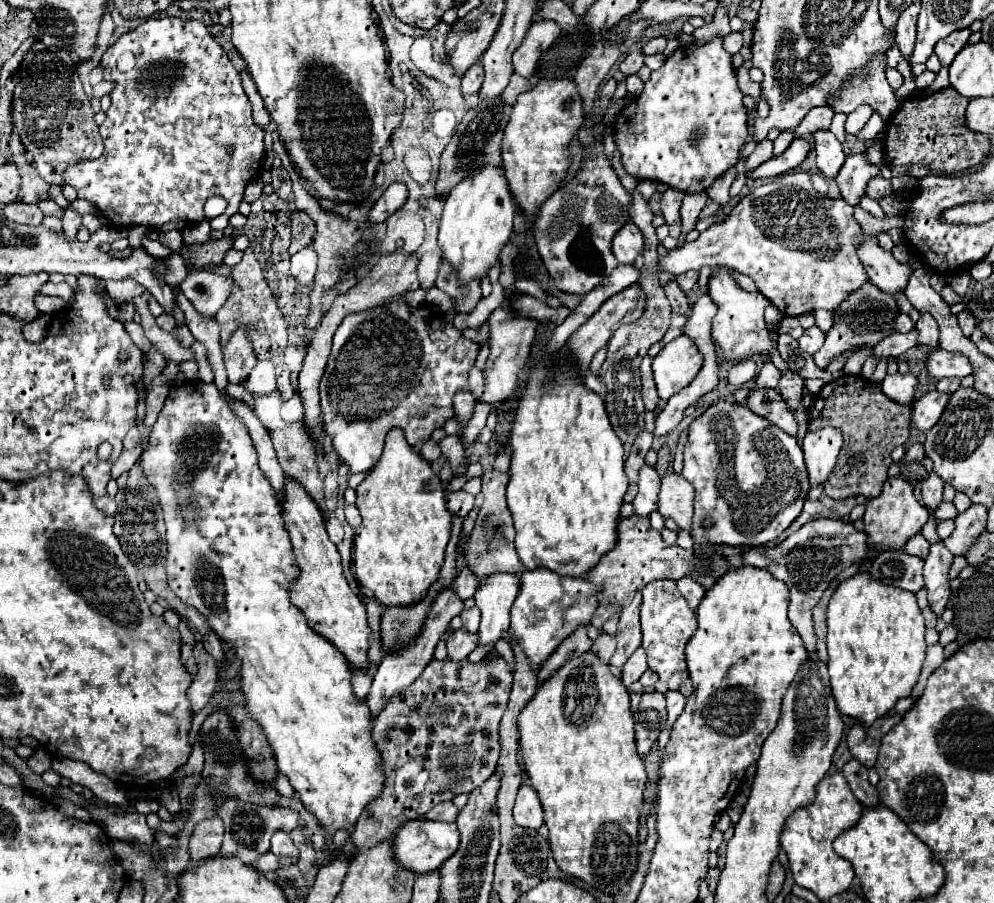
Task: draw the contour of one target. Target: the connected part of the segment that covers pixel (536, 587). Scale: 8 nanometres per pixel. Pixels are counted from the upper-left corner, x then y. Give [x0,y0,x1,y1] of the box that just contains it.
[511,567,597,673]

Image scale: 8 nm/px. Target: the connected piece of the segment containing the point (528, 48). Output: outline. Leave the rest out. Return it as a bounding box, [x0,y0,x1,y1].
[513,21,561,77]

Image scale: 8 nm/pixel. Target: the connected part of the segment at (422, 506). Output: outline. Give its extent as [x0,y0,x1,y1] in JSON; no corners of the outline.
[355,429,451,605]

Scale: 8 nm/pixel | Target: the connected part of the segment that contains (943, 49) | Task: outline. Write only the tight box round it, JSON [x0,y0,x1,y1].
[935,29,971,65]

